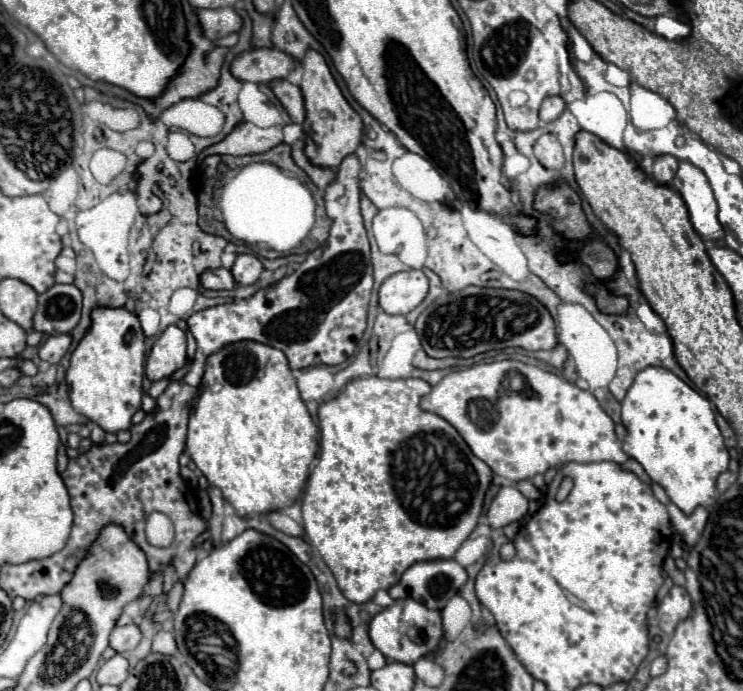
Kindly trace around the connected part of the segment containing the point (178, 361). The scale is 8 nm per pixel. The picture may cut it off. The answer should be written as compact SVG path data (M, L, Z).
M168 326L146 360L146 378L150 382L158 382L168 378L172 372L186 364L186 332L178 326Z

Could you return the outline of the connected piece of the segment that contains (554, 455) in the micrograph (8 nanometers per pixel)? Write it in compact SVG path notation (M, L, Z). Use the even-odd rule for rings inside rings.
M516 360L504 362L490 362L490 364L476 364L466 370L450 372L442 378L438 386L432 388L428 396L422 398L422 410L434 412L446 422L450 422L464 442L470 446L472 454L484 460L496 476L508 478L510 482L530 480L536 474L544 474L548 468L562 466L566 462L602 462L610 460L622 464L628 456L622 450L620 440L614 434L612 418L600 408L596 398L588 390L580 390L578 386L564 382L560 376L544 372L538 366L522 364ZM508 370L516 370L524 376L526 386L534 392L528 396L526 392L514 392L502 386L502 378Z

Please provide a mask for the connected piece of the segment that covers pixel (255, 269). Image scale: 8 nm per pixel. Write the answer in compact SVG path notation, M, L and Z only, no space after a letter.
M238 254L236 262L232 266L232 276L234 276L236 284L246 286L246 284L254 284L260 278L262 270L264 270L264 266L262 266L262 262L256 256Z

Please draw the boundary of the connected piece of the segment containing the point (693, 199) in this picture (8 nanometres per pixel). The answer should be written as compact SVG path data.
M680 162L676 182L672 182L672 188L680 192L682 200L688 206L690 222L704 240L724 236L724 228L716 218L718 206L712 188L708 186L708 178L704 178L704 172L700 168L692 166L690 162Z

